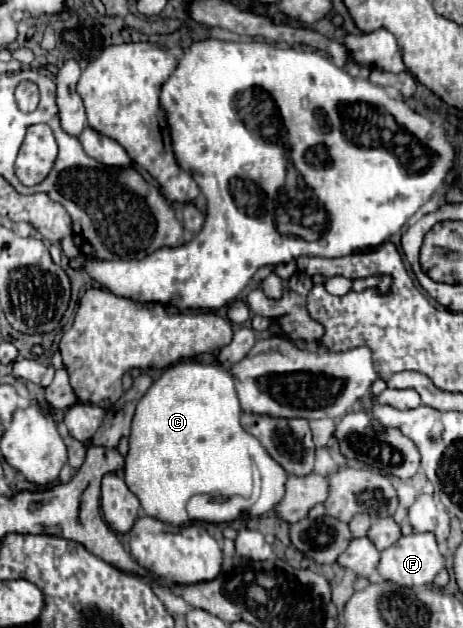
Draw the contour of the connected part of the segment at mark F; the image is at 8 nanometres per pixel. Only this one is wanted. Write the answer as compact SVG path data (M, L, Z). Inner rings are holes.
M414 532L410 536L402 536L396 544L392 544L390 548L386 548L382 552L380 564L378 564L378 574L388 580L394 582L398 586L408 586L408 588L420 588L426 584L432 584L432 580L436 578L436 574L444 568L446 558L442 556L436 536L434 534L420 534Z

